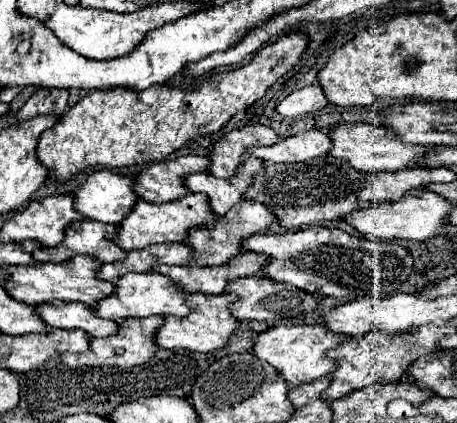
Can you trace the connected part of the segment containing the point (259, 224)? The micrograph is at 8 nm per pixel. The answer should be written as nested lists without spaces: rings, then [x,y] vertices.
[[[240,200],[240,204],[236,204],[230,212],[226,212],[226,216],[216,218],[216,224],[212,224],[212,228],[192,228],[186,244],[192,248],[192,258],[198,266],[210,266],[210,264],[220,266],[220,264],[226,264],[230,258],[242,254],[242,248],[240,248],[242,238],[248,238],[258,232],[268,232],[268,228],[274,222],[276,218],[264,204]]]

